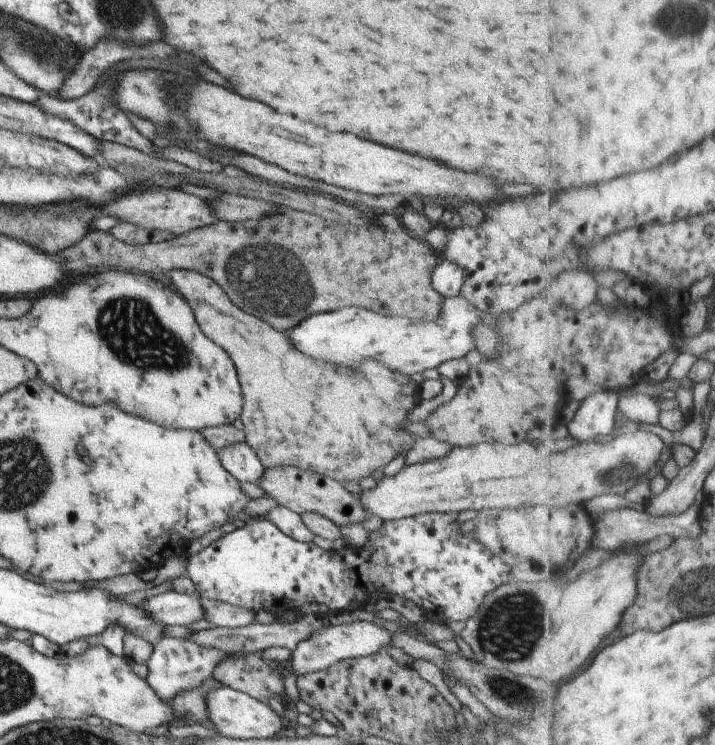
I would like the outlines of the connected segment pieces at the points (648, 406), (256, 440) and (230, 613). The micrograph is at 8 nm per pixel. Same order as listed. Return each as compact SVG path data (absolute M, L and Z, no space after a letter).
M631 387L629 389L618 396L621 420L628 419L637 423L660 424L659 402L654 397L631 391Z
M179 268L169 272L170 281L175 290L180 296L185 299L185 302L191 307L191 312L197 322L201 332L209 339L212 340L219 348L222 348L227 356L234 364L234 369L238 378L239 386L241 388L241 410L240 420L243 424L242 432L244 434L244 442L251 448L251 450L257 455L257 458L261 461L264 468L277 468L283 466L291 466L293 468L299 468L303 472L314 472L319 476L326 476L335 480L339 484L345 484L345 482L359 482L361 478L365 476L377 476L383 466L395 458L395 456L403 456L409 446L413 444L415 438L414 435L401 428L407 420L407 414L411 412L413 406L421 400L418 391L418 385L411 380L408 376L401 376L398 372L391 372L391 369L385 368L383 364L377 362L377 360L363 360L353 370L351 368L336 367L335 364L327 364L321 362L321 360L311 360L309 356L303 356L299 350L295 350L287 338L285 333L277 330L268 324L263 324L263 320L259 320L259 317L251 316L251 313L243 312L241 308L237 308L227 295L207 276L199 274L193 270L185 270Z
M199 597L199 604L203 608L201 610L203 620L213 624L214 627L239 628L249 626L255 618L254 611L231 606L224 602L210 601Z

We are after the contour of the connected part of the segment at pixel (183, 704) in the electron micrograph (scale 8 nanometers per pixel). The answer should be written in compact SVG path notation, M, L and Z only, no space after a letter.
M210 678L187 692L179 692L170 702L173 710L173 722L170 726L208 726L205 694L211 692L211 688L219 688L219 686L217 681Z

